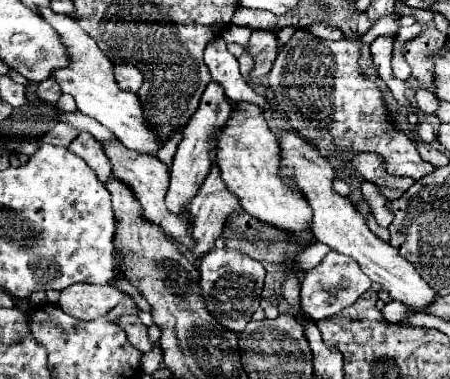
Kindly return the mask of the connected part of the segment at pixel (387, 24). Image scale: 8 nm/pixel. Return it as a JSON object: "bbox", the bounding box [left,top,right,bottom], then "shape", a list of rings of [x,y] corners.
{"bbox":[364,16,398,44],"shape":[[[388,16],[388,18],[382,18],[382,20],[378,20],[376,24],[374,24],[374,28],[370,28],[370,32],[368,34],[364,34],[364,44],[370,44],[376,36],[380,36],[380,34],[390,34],[390,32],[396,32],[398,30],[398,26],[394,24],[394,20]]]}

